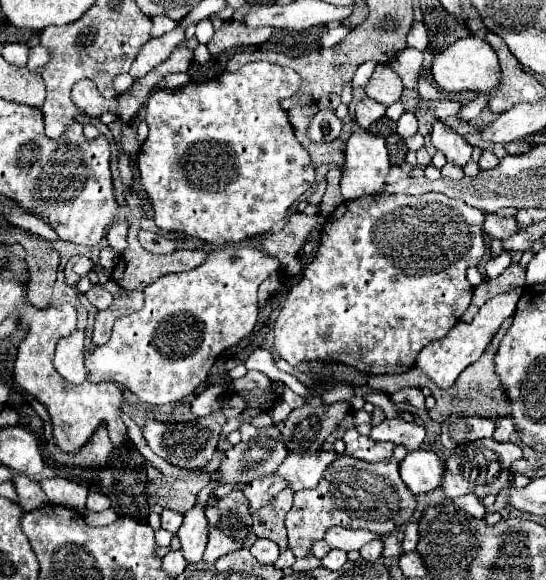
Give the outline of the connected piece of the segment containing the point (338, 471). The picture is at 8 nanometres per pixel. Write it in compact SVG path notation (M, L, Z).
M338 454L334 464L326 468L322 482L312 490L294 494L294 506L286 514L288 548L296 558L312 552L312 544L322 540L330 526L364 528L376 534L390 534L410 520L416 510L416 496L406 488L398 474L400 460L386 458L382 462L362 462L348 454Z

